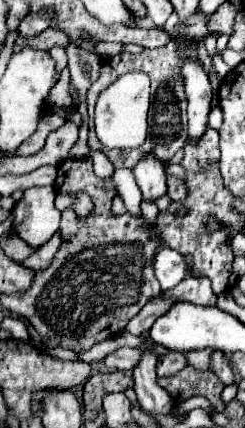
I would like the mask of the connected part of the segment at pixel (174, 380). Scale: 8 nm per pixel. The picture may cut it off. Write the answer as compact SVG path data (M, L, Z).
M187 365L181 373L159 379L159 385L171 395L171 399L175 403L183 403L189 397L201 395L201 397L207 397L211 401L211 405L215 405L219 411L225 409L225 403L221 401L223 385L217 379L217 375L213 375L211 371L199 371L191 365Z

